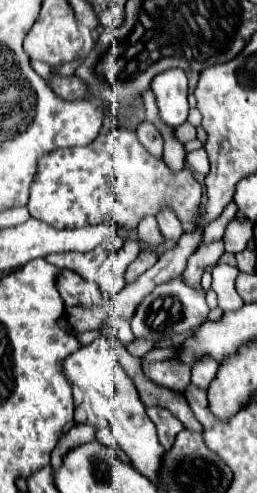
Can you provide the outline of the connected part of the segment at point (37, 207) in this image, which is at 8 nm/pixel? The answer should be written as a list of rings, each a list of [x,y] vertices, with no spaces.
[[[114,128],[108,134],[98,136],[86,148],[64,148],[58,152],[46,152],[38,160],[38,170],[30,188],[28,210],[30,216],[52,224],[54,228],[82,228],[84,224],[100,224],[100,222],[114,222],[120,230],[132,232],[138,222],[146,216],[156,216],[162,208],[170,208],[176,212],[178,220],[182,222],[184,234],[194,232],[200,216],[200,198],[202,186],[196,180],[190,168],[170,170],[162,158],[154,158],[140,142],[134,130],[130,128]]]

